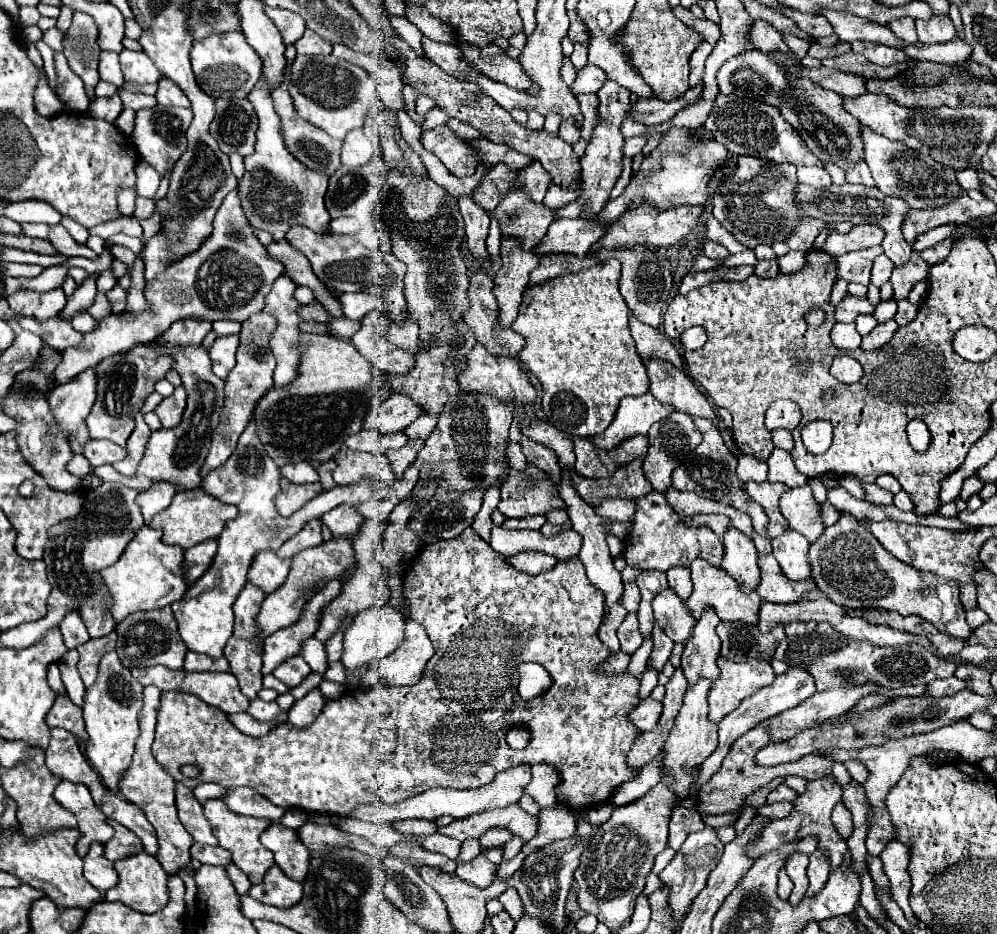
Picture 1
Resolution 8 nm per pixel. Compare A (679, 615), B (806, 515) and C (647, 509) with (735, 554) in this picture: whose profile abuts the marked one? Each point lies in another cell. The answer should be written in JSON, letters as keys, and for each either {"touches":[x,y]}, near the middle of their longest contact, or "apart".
{"A":"apart","B":"apart","C":{"touches":[723,552]}}

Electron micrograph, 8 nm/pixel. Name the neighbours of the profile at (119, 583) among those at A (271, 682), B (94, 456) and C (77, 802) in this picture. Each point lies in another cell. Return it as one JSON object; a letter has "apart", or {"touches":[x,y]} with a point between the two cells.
{"A":"apart","B":"apart","C":"apart"}

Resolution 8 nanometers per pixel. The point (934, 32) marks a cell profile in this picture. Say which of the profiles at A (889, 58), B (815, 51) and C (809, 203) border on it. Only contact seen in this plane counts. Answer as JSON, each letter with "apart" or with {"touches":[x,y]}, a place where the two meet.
{"A":"apart","B":"apart","C":"apart"}

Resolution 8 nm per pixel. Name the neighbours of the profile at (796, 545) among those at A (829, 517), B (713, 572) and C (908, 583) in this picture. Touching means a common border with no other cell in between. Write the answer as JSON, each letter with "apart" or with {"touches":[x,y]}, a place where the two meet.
{"A":"apart","B":"apart","C":{"touches":[809,561]}}

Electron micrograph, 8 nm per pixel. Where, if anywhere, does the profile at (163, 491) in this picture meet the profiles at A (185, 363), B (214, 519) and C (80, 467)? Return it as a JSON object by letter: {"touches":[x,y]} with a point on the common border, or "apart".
{"A":{"touches":[157,482]},"B":{"touches":[163,508]},"C":"apart"}

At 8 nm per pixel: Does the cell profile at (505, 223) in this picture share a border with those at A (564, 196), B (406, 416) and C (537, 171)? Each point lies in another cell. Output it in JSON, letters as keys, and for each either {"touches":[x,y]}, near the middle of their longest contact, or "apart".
{"A":{"touches":[547,206]},"B":"apart","C":{"touches":[528,194]}}

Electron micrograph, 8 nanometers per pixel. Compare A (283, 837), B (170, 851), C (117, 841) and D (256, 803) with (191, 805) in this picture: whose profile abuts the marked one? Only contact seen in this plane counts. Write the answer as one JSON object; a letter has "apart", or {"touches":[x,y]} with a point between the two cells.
{"A":"apart","B":{"touches":[178,815]},"C":"apart","D":"apart"}

